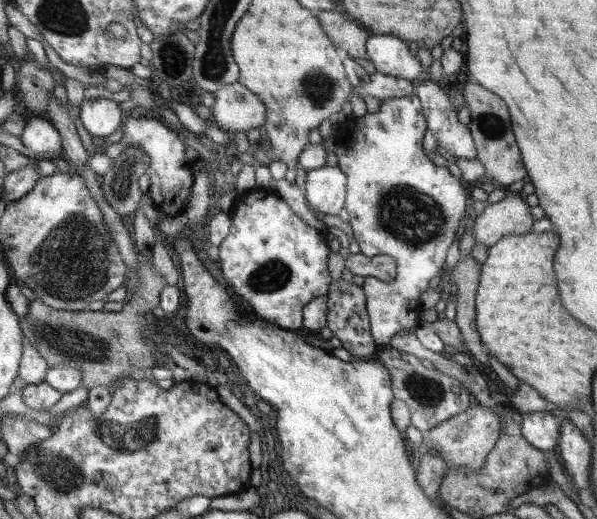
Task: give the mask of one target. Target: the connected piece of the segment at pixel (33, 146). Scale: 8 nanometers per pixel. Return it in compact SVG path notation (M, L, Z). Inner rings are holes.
M45 116L28 117L20 139L23 145L37 155L50 154L58 156L63 142L60 133Z

